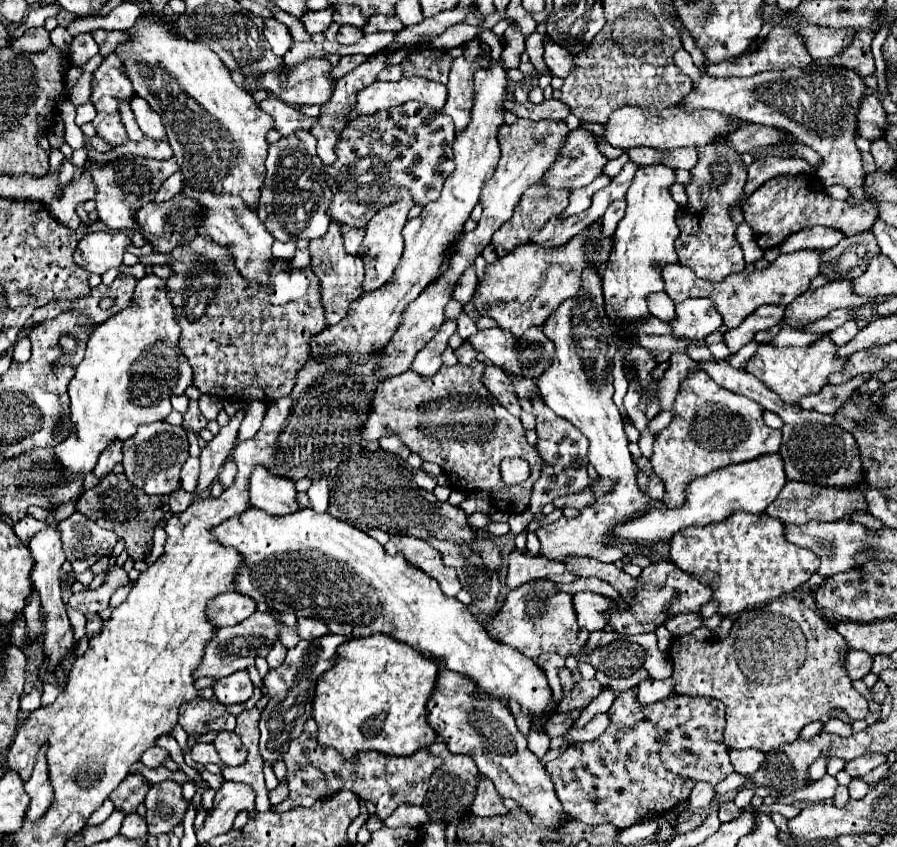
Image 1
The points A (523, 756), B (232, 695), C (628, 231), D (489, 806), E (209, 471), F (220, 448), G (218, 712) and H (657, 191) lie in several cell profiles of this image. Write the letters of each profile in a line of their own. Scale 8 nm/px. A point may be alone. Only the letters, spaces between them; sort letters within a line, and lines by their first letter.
A
B
C H
D
E F
G

